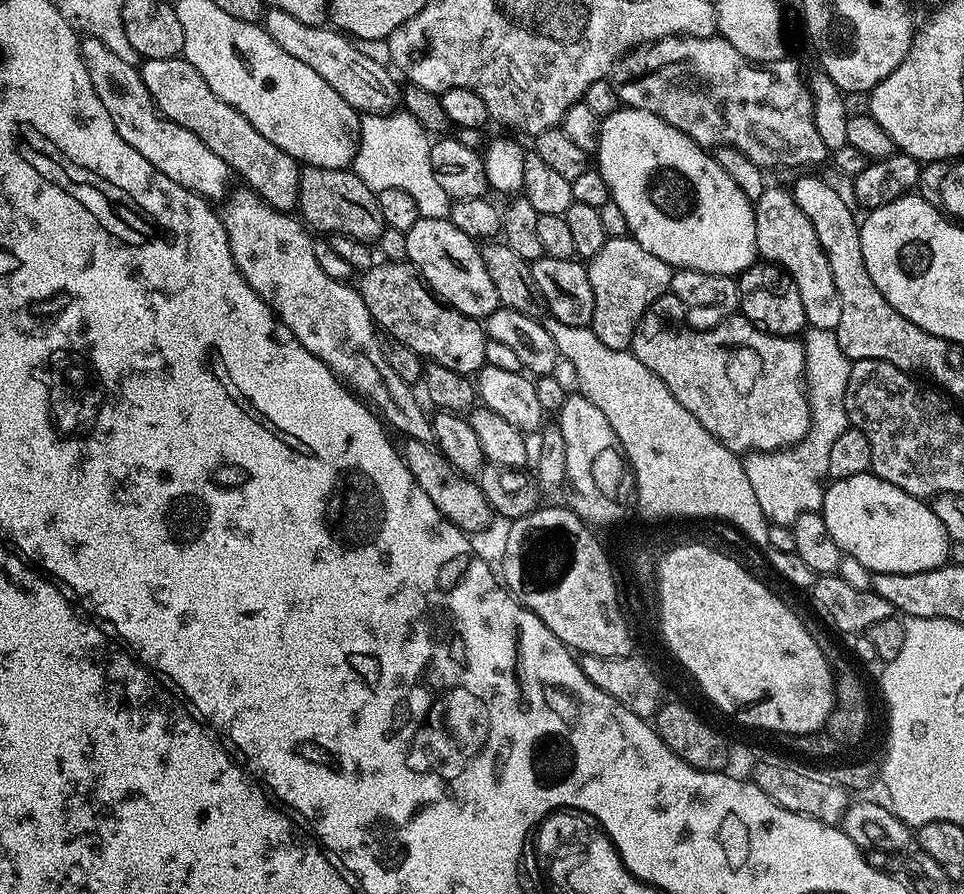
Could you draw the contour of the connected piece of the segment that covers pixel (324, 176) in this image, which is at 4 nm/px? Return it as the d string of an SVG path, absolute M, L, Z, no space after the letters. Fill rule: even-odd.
M304 166L300 169L300 202L298 205L299 215L303 223L309 229L315 230L320 234L331 234L332 236L349 236L355 240L365 242L379 241L380 236L385 230L382 210L378 210L378 198L362 178L356 176L355 171L348 168L314 168Z

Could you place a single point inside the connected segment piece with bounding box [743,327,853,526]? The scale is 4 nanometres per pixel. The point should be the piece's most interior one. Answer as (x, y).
(789, 481)

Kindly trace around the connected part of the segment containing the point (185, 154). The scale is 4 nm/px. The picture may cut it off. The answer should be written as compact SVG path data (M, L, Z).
M84 36L80 42L80 53L86 62L86 70L90 74L90 82L94 82L94 90L98 98L102 98L102 106L106 106L106 114L114 118L114 126L122 138L150 166L157 168L170 182L178 182L186 190L195 192L208 200L221 199L226 193L226 184L230 169L204 142L198 134L190 134L186 126L178 126L178 122L170 122L156 108L150 98L150 90L146 90L146 82L142 82L139 67L124 59L118 58L110 46L98 42L98 38Z

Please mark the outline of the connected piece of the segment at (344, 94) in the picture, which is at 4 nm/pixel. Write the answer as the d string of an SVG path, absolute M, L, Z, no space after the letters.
M277 8L265 11L262 26L270 34L270 38L274 38L274 42L278 42L278 46L282 46L286 54L290 54L290 58L298 58L298 62L310 66L310 70L314 70L318 78L338 90L340 97L355 108L357 113L383 116L392 114L401 107L402 88L401 85L396 85L397 77L387 67L360 54L355 43L335 27L306 26L306 22L298 22L298 18Z

